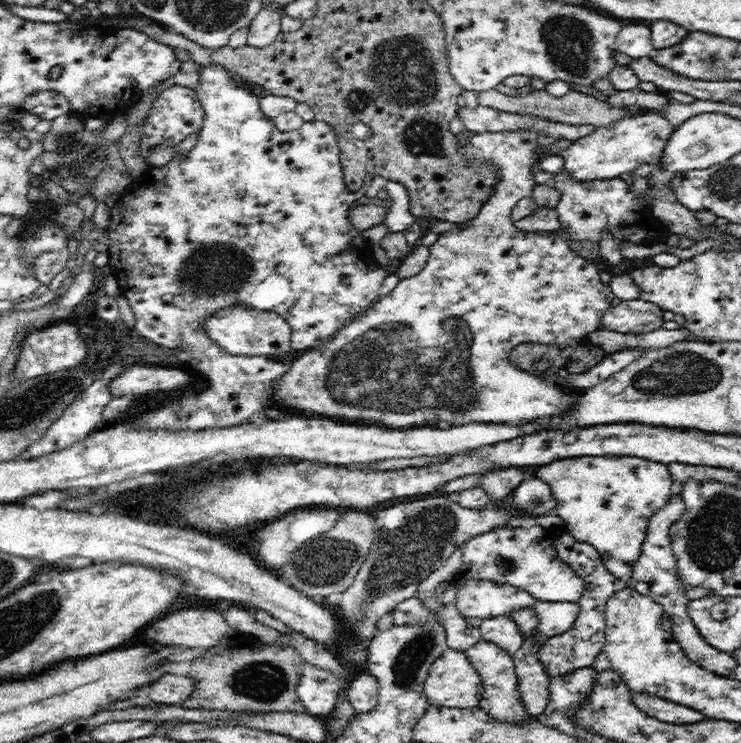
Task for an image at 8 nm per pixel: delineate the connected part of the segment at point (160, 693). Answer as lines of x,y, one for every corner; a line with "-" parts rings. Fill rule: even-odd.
166,674
158,682
154,682
150,690
146,690
154,702
170,705
180,705
183,700
190,698
190,694
194,691
190,676
174,676
174,674

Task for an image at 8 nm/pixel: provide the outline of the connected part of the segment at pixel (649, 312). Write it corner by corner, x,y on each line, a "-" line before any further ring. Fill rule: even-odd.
621,300
616,308
610,306
604,313
602,328
621,334
648,334
662,329
664,324
664,309
654,303
642,300

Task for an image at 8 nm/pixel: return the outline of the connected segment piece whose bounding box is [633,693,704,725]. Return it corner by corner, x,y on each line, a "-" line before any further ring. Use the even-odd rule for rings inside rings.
633,693
633,697
640,710
656,720
662,720
662,722
680,725
694,724
694,722
702,722
704,720
704,715
701,712
684,705
676,705
673,702
664,701
646,693

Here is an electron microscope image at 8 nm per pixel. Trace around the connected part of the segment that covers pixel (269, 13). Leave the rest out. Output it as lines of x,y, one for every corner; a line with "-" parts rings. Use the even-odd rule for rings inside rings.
275,2
263,4
260,12
250,22
247,32
247,44
250,46
262,47
276,40
282,32
282,17
284,6

